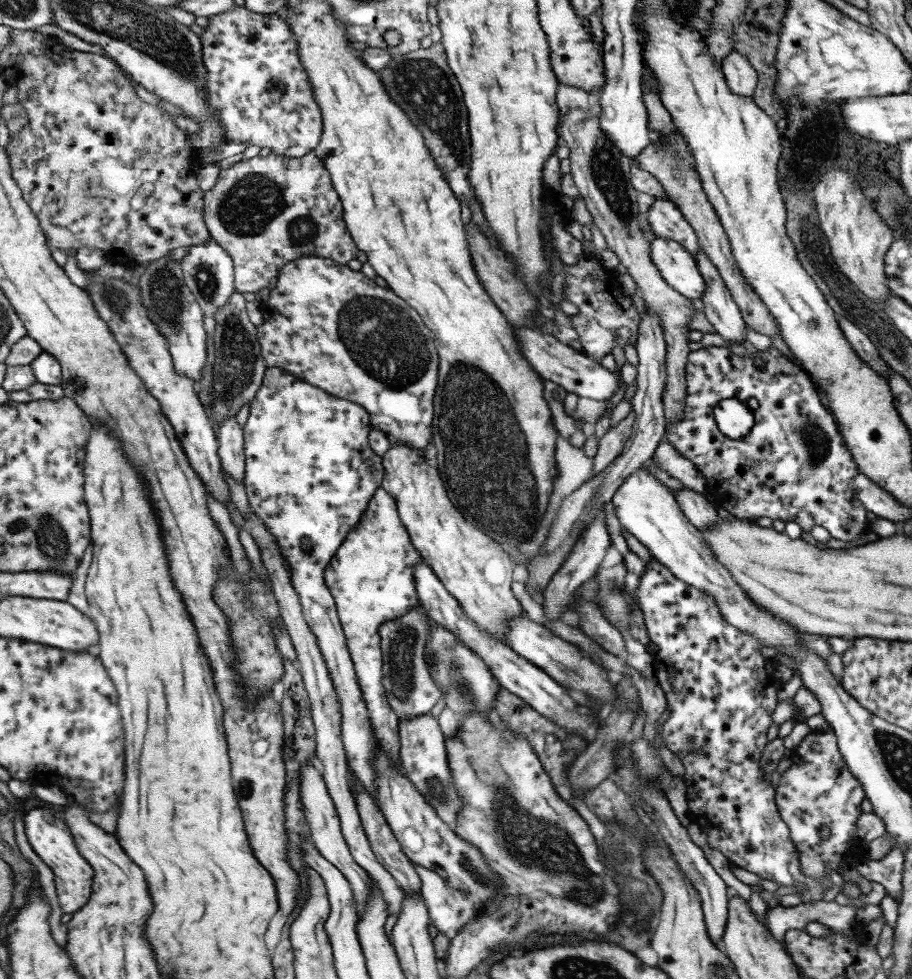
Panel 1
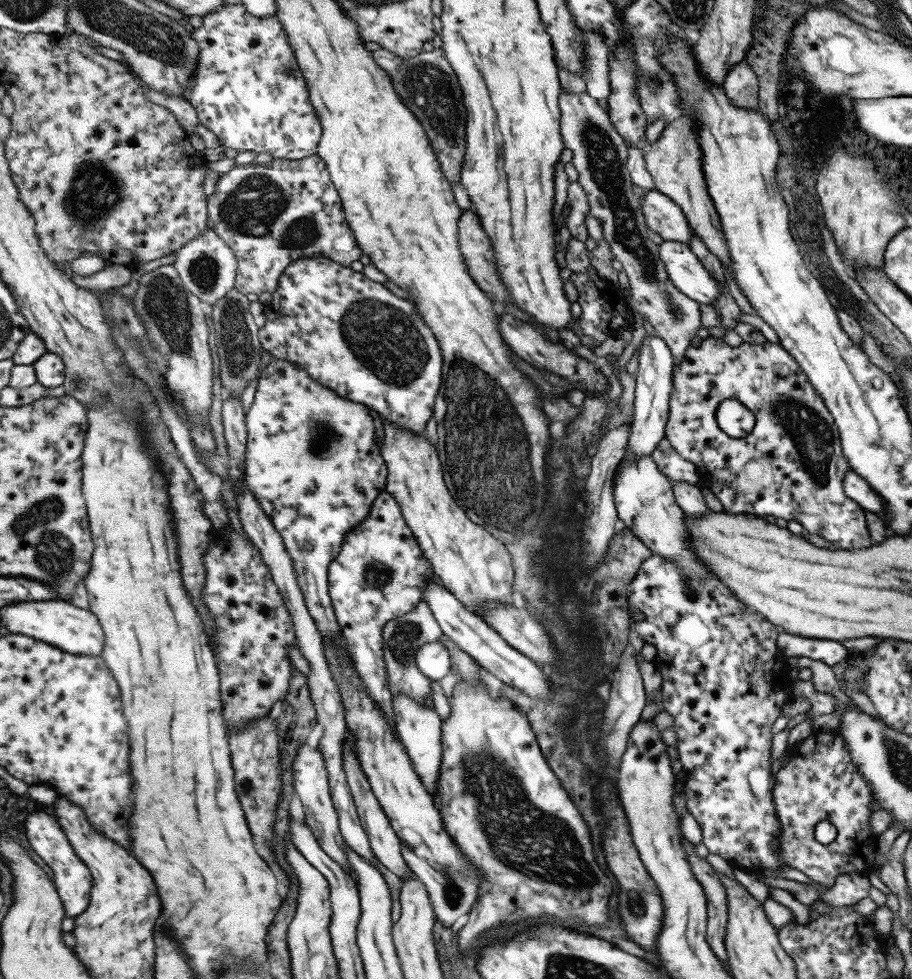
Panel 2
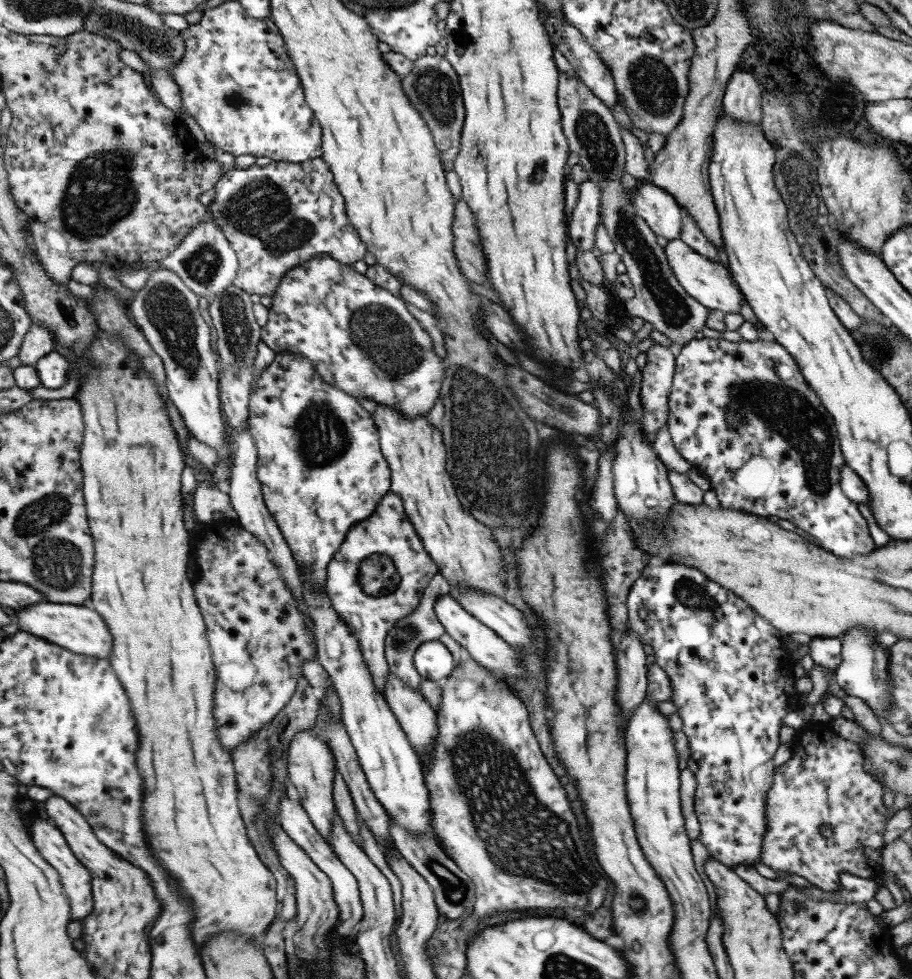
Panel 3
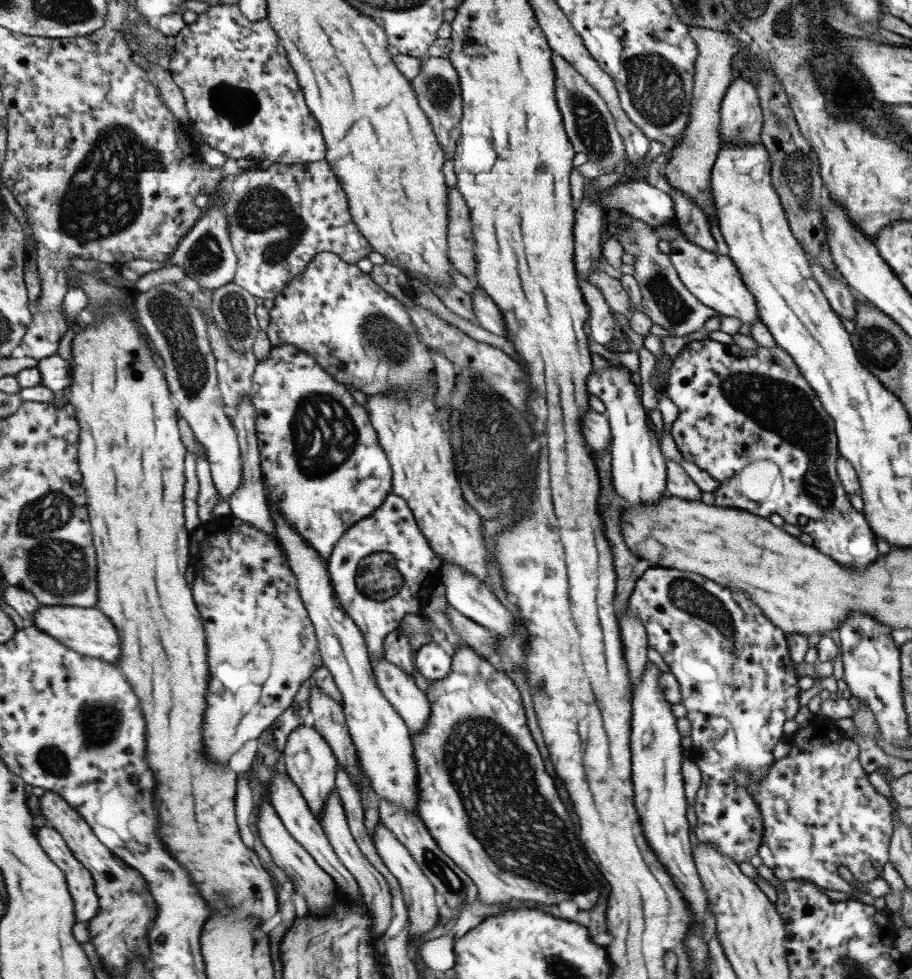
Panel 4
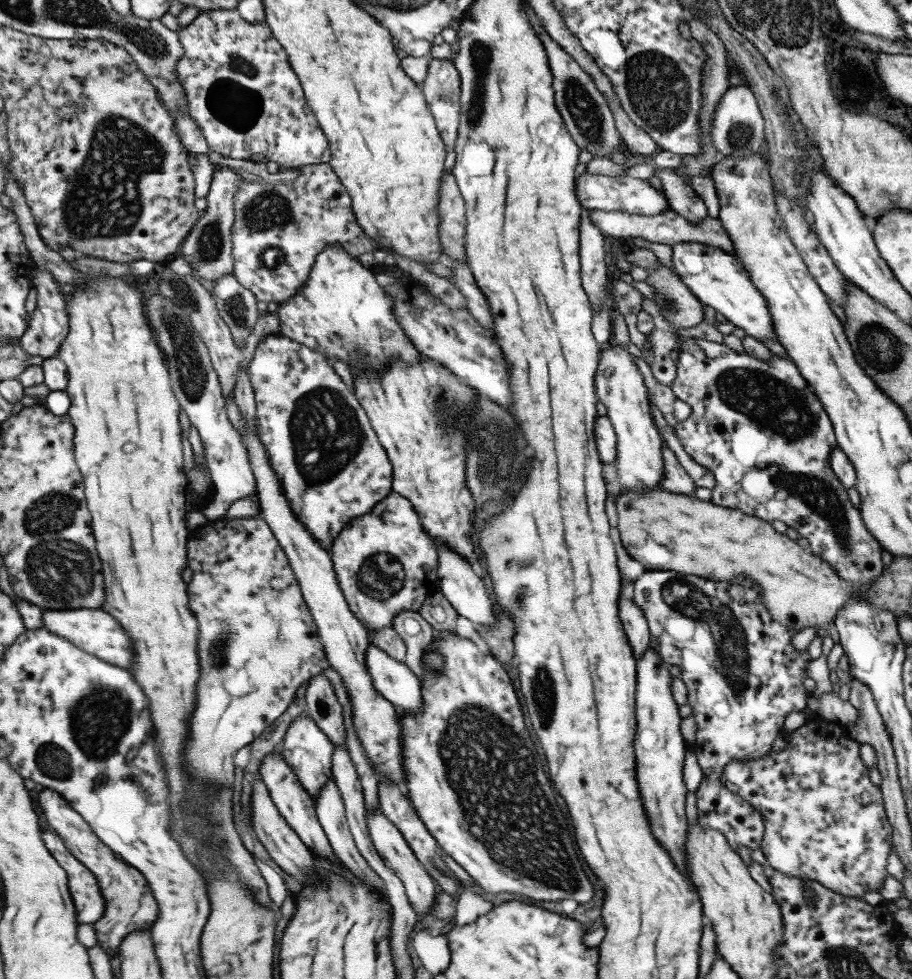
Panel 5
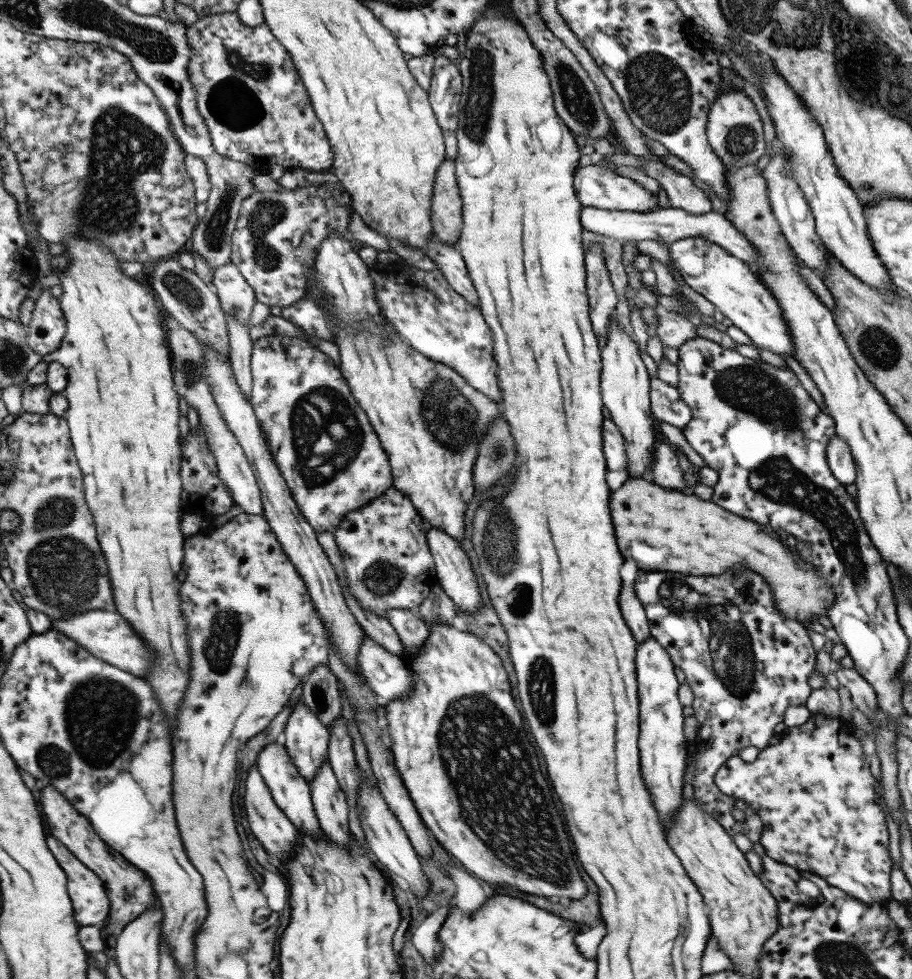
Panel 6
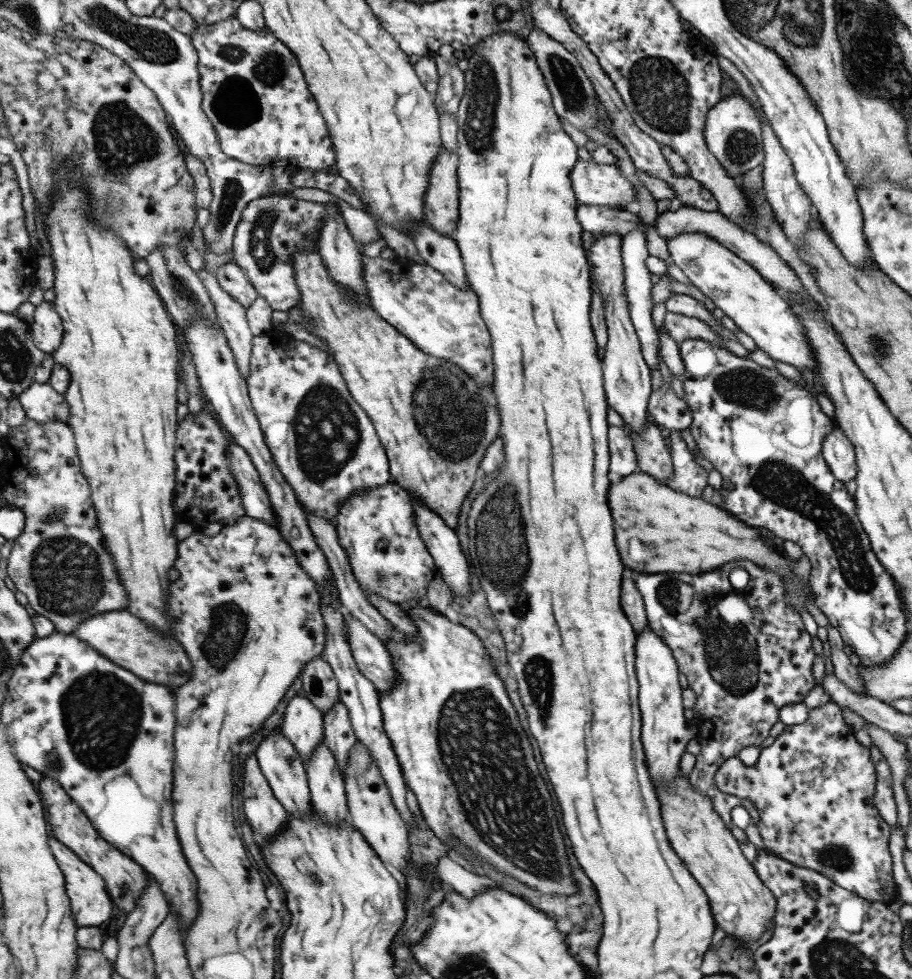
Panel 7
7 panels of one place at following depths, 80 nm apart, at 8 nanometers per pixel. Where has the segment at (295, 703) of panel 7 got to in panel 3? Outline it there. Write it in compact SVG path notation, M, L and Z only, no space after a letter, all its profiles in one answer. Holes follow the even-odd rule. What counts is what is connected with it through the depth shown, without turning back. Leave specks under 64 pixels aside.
M309 729L305 732L297 733L289 742L289 749L286 750L287 763L285 768L291 784L295 786L303 811L311 821L313 828L318 832L324 841L330 842L330 830L332 827L333 804L332 804L332 783L333 768L335 762L328 746L317 737L310 734Z

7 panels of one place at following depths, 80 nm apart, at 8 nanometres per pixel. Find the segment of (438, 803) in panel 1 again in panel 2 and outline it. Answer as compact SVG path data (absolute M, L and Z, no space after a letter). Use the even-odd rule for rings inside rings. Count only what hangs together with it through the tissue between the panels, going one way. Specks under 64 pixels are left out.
M398 694L392 698L392 709L394 730L399 738L399 743L403 745L405 755L409 756L413 771L419 777L424 790L427 791L429 797L433 798L437 790L437 775L439 775L439 765L441 765L440 724L442 722L431 706L423 708L418 702L404 694Z

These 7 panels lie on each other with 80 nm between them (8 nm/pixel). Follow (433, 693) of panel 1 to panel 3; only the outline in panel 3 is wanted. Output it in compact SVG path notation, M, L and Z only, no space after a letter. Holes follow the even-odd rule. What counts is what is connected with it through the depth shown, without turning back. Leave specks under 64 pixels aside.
M439 573L434 574L429 582L425 585L422 592L422 598L417 607L411 613L404 616L401 622L391 628L384 638L384 657L388 666L388 670L392 672L403 684L407 684L409 688L419 691L420 684L423 679L414 667L412 656L415 649L423 642L437 641L439 636L444 633L444 628L435 616L433 605L435 599L441 593L447 593L450 590L450 584Z

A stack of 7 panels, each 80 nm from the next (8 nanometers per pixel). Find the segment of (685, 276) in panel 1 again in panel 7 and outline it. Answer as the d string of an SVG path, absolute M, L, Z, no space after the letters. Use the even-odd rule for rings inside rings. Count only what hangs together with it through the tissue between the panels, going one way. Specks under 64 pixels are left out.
M686 232L666 239L669 257L691 285L699 289L735 323L737 329L749 336L756 348L763 350L773 361L791 364L797 370L808 370L815 377L816 362L808 346L805 331L793 315L788 302L761 275L733 252L702 232Z

